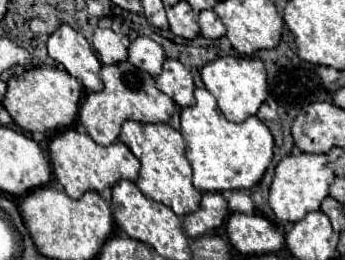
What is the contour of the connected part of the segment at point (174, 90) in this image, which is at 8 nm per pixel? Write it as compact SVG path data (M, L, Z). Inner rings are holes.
M164 60L162 74L156 76L156 88L168 94L178 106L186 108L194 104L194 80L190 70L178 60Z

